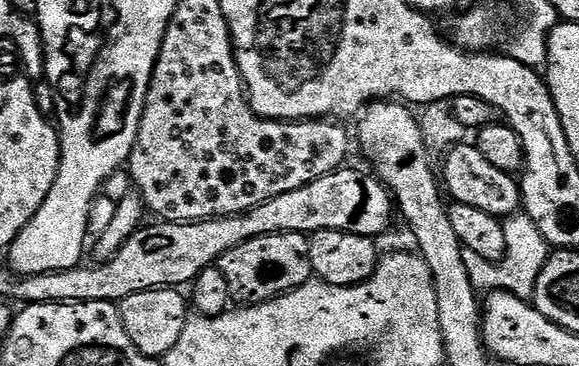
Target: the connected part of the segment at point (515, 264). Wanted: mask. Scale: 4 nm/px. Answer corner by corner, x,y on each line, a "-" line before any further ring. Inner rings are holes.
521,213
521,221
515,221
515,215
506,216
502,223
504,225
507,249
500,262
488,262
483,257
480,257
479,253
473,253
471,250
462,248
463,265
467,269
467,275
471,278
473,287
478,292
507,291
520,299
532,300
539,273
549,259
551,248
539,232
538,226
531,221
529,215

